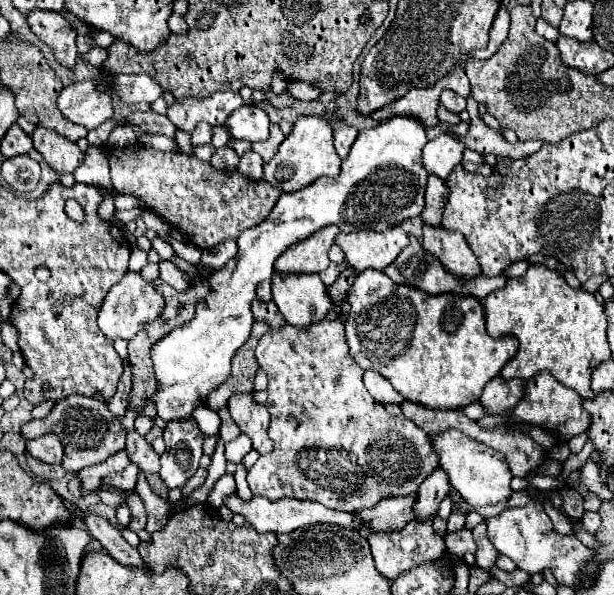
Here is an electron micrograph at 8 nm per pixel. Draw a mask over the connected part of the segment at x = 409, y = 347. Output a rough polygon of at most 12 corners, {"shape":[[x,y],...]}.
{"shape":[[365,270],[353,360],[411,402],[461,410],[517,354],[473,296]]}

